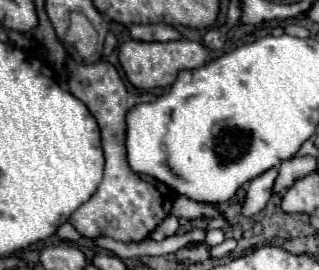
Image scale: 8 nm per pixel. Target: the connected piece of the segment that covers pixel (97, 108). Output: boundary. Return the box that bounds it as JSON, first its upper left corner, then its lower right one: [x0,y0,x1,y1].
[67,59,175,243]

